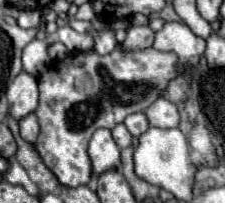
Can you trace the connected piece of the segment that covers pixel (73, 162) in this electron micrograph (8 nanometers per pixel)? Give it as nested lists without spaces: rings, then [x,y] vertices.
[[[117,45],[117,49],[105,57],[97,55],[95,51],[77,51],[77,53],[71,53],[63,61],[51,63],[49,69],[37,79],[39,81],[39,107],[35,115],[39,119],[41,133],[37,137],[35,149],[41,161],[47,165],[49,171],[53,171],[53,175],[57,177],[61,185],[65,187],[87,185],[91,179],[91,161],[87,157],[87,143],[91,135],[101,127],[113,129],[115,125],[123,123],[123,119],[131,113],[145,111],[165,89],[169,79],[173,79],[175,75],[177,75],[177,57],[173,53],[155,51],[153,47],[125,53]]]

